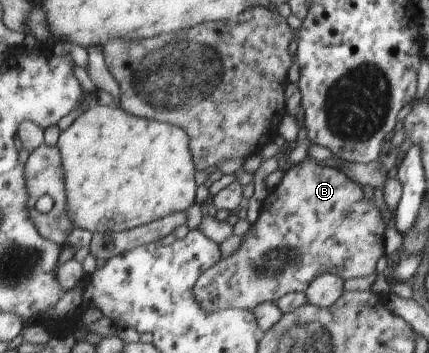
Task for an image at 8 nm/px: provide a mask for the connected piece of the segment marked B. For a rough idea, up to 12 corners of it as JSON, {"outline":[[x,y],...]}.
{"outline":[[310,157],[204,271],[207,313],[374,271],[384,219]]}

